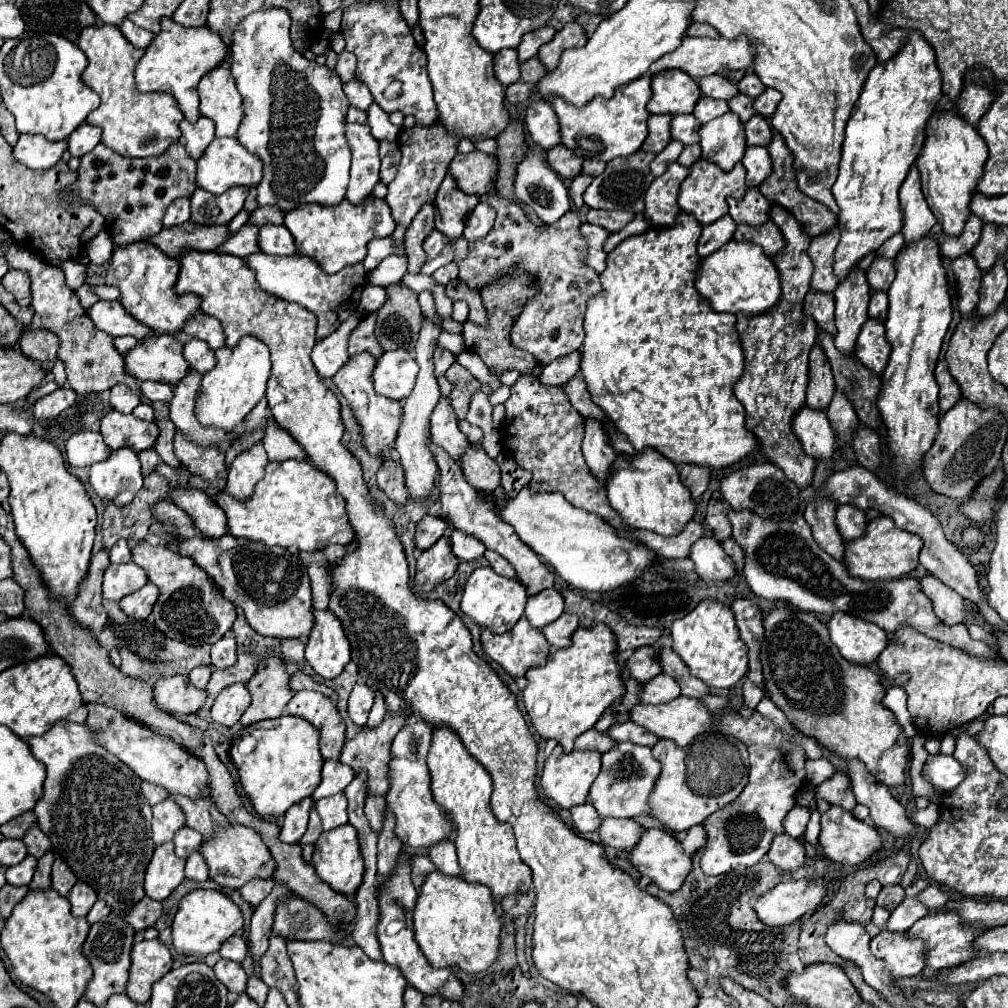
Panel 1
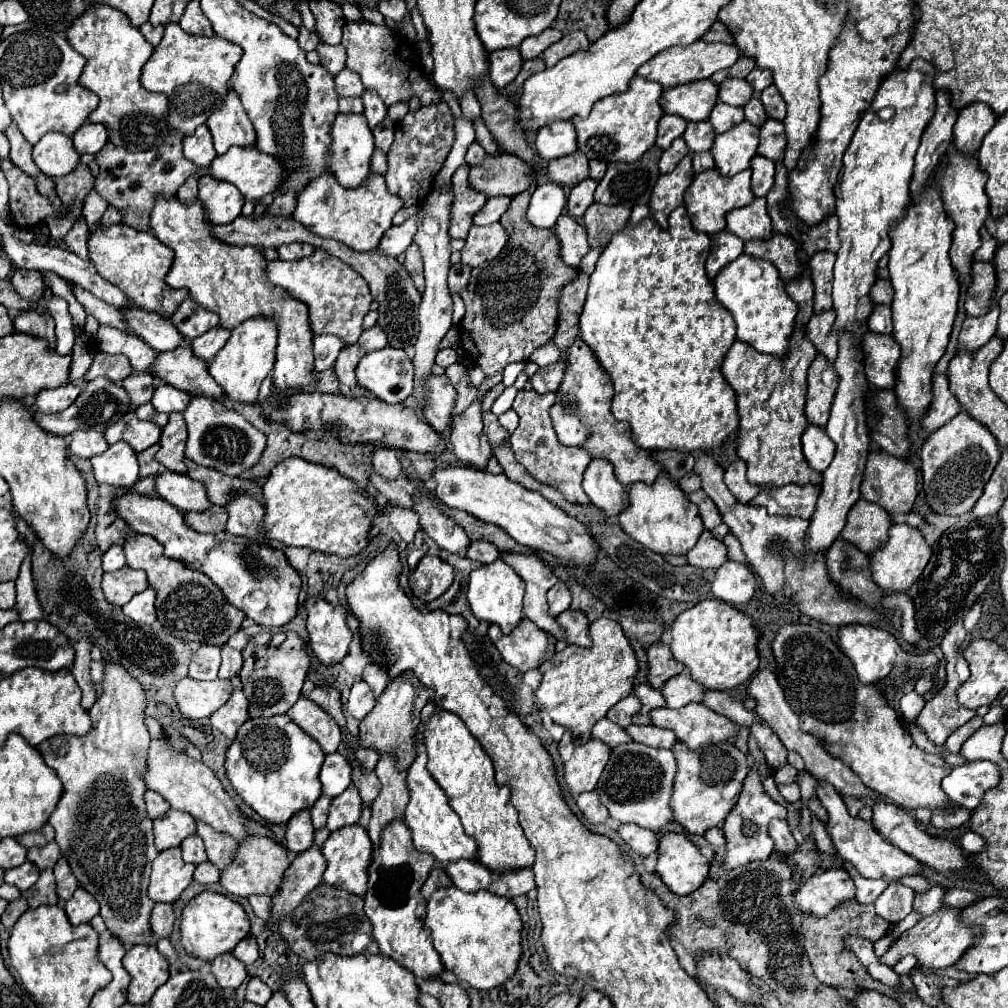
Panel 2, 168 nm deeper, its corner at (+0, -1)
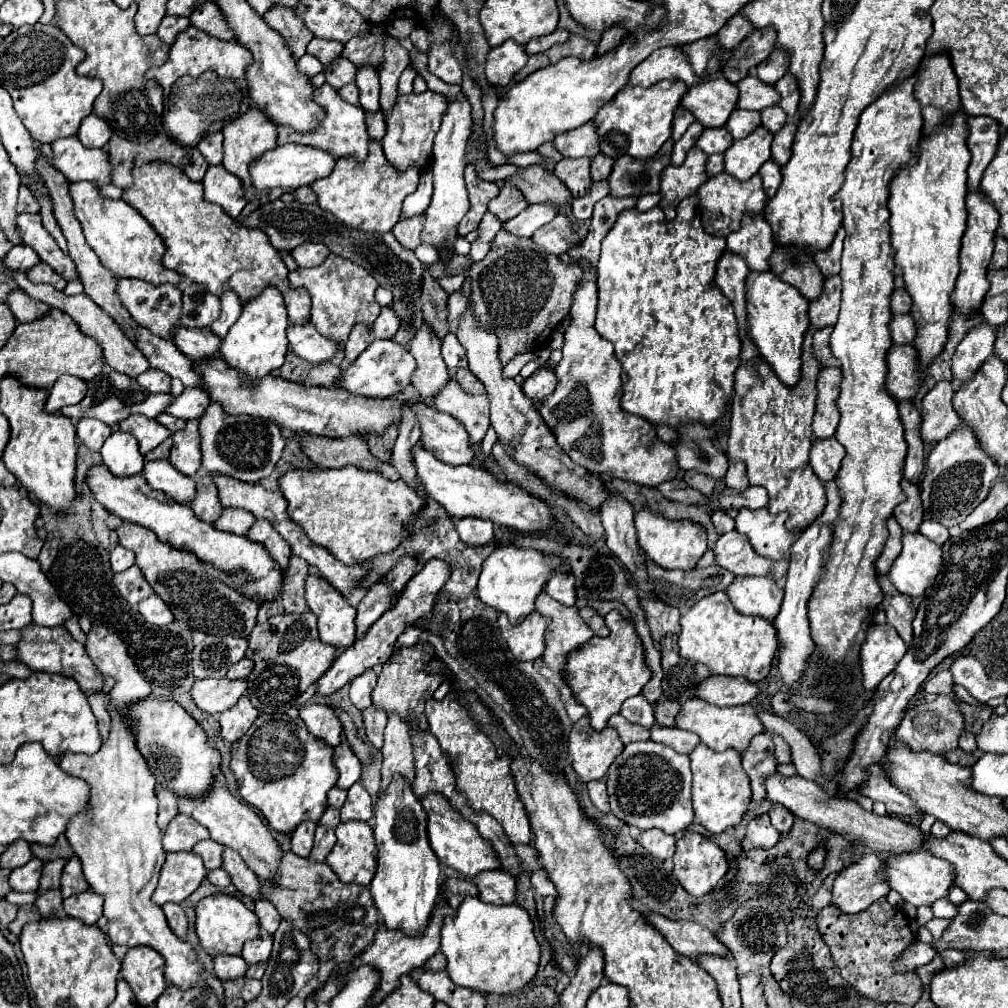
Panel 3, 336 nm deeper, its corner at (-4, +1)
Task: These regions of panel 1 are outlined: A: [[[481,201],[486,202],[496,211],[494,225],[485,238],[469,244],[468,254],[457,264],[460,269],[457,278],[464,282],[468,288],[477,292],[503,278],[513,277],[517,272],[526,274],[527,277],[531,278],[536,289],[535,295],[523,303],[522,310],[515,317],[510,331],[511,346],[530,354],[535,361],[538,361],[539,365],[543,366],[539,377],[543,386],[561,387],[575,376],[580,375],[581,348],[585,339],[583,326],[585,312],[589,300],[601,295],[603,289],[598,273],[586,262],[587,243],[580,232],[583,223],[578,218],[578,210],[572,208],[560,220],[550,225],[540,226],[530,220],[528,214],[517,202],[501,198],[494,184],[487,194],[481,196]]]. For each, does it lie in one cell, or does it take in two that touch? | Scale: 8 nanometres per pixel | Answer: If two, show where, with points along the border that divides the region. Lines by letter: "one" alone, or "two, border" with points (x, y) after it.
A: two, border (580, 351), (574, 350), (564, 356), (556, 357), (543, 367)

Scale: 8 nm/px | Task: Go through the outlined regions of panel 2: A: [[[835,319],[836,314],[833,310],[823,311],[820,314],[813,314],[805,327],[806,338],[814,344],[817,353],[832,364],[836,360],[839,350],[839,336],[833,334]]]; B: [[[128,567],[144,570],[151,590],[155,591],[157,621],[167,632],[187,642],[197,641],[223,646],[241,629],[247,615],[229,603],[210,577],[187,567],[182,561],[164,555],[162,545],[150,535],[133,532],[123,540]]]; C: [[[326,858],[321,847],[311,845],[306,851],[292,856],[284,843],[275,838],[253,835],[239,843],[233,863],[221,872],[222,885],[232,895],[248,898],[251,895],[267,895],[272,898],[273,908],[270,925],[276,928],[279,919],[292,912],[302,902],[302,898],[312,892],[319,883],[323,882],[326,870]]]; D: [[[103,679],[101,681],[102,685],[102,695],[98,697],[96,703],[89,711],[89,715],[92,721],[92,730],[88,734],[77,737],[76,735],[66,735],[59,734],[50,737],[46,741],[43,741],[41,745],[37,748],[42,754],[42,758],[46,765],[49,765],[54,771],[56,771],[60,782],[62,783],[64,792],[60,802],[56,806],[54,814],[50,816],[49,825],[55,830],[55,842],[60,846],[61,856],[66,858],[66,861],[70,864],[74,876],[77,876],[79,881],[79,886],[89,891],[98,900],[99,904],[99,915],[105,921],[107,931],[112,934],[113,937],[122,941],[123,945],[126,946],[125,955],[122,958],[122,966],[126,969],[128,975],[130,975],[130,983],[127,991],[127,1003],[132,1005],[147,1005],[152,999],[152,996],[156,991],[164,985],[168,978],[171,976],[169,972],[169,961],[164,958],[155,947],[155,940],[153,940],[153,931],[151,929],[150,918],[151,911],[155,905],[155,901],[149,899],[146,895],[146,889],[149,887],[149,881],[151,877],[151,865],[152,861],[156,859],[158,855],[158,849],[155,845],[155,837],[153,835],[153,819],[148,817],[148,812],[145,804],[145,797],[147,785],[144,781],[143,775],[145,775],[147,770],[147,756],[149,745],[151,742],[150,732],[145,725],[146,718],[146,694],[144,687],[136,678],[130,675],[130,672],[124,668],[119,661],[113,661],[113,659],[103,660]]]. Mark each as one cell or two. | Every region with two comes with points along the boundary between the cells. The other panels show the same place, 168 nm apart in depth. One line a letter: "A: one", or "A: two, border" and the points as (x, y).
A: one
B: one
C: two, border (292, 856), (278, 892), (271, 897)
D: two, border (154, 945), (145, 942), (135, 943), (126, 947)

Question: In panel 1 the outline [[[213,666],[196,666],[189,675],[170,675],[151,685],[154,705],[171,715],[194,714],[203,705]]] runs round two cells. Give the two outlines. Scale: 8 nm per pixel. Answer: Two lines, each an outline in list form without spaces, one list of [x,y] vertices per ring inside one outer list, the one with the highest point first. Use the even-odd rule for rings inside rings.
[[[210,665],[196,666],[194,670],[189,673],[188,682],[191,684],[191,686],[194,686],[195,689],[206,689],[206,685],[208,684],[211,678],[212,670],[213,666]]]
[[[170,675],[157,680],[151,685],[151,694],[153,695],[154,705],[163,713],[171,715],[194,714],[203,705],[207,696],[206,690],[195,689],[188,682],[188,675]]]

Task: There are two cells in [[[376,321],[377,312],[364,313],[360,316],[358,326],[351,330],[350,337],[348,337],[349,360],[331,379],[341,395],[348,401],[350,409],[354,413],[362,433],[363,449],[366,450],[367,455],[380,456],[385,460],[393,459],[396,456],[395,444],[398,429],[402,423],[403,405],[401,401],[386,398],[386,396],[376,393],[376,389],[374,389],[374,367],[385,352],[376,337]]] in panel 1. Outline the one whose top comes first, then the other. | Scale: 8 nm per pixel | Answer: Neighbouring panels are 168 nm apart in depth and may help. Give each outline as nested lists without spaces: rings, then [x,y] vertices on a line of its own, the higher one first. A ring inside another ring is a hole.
[[[377,312],[364,313],[360,316],[358,326],[351,330],[348,337],[348,357],[354,357],[361,352],[369,353],[376,361],[380,360],[385,350],[380,346],[375,333]]]
[[[361,352],[354,357],[349,357],[345,366],[338,370],[331,378],[341,395],[348,401],[350,409],[354,413],[359,429],[362,433],[362,445],[367,455],[385,459],[393,459],[396,456],[395,444],[397,442],[398,429],[402,423],[402,402],[391,400],[376,393],[374,389],[374,367],[377,361],[369,353]]]

